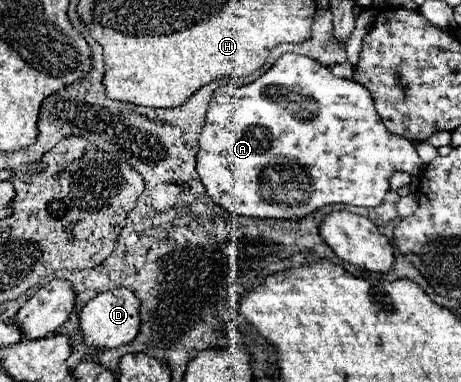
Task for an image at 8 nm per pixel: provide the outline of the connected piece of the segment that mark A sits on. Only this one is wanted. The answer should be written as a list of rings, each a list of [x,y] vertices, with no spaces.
[[[284,54],[278,58],[278,62],[266,72],[262,74],[256,82],[246,84],[246,86],[222,86],[214,92],[214,98],[210,102],[208,114],[206,114],[206,126],[200,134],[200,152],[196,154],[196,172],[208,192],[208,196],[224,210],[236,214],[236,216],[250,216],[250,218],[282,218],[282,220],[290,220],[290,218],[304,218],[316,210],[320,210],[322,206],[328,204],[348,204],[348,206],[364,206],[364,208],[376,208],[384,202],[384,196],[390,188],[390,176],[396,170],[408,172],[412,176],[418,176],[424,168],[424,162],[420,160],[414,144],[402,136],[394,136],[392,132],[386,130],[386,126],[382,124],[380,116],[374,110],[374,100],[370,96],[370,92],[366,92],[366,88],[362,88],[362,84],[354,82],[354,80],[344,80],[338,78],[330,72],[330,68],[318,64],[316,60],[308,58],[308,56],[300,56],[300,54]]]

